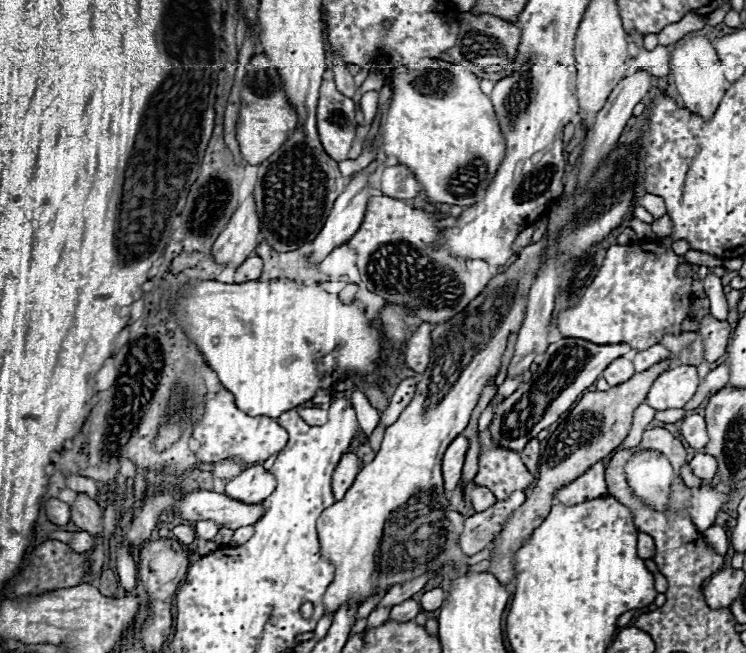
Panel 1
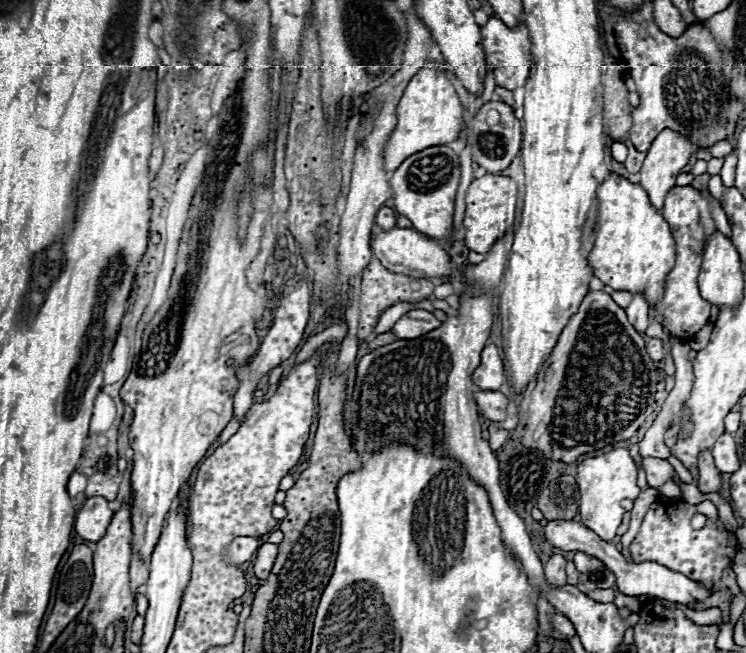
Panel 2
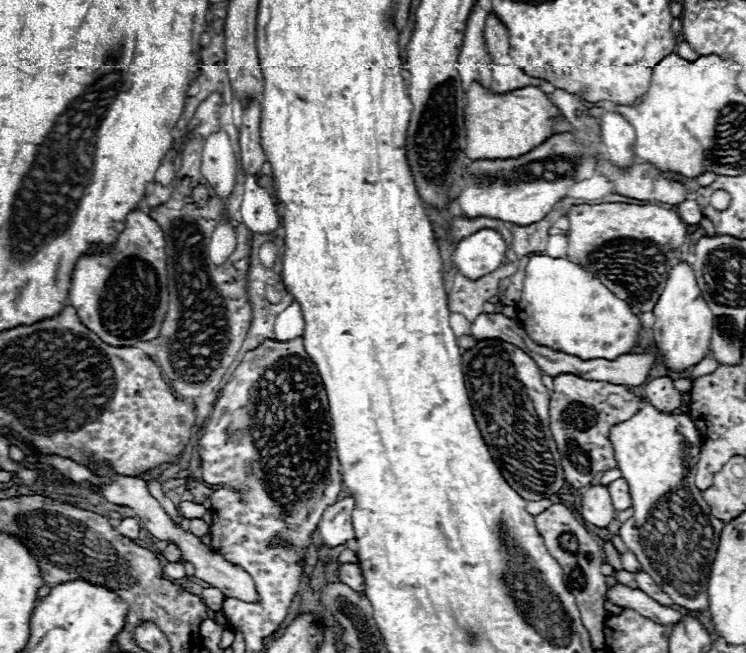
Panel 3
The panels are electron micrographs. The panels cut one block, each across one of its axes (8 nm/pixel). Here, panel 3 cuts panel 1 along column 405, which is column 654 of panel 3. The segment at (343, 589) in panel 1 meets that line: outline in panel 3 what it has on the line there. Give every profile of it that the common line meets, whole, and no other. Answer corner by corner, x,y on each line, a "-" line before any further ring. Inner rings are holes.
648,404
630,420
616,424
610,430
610,442
614,446
616,466
630,484
634,510
620,526
620,538
674,604
702,614
708,608
708,578
724,522
712,516
702,490
694,486
702,444
696,424
686,414
660,414
-
628,446
636,448
630,452
-
674,472
680,476
678,482
-
656,490
666,490
662,502

